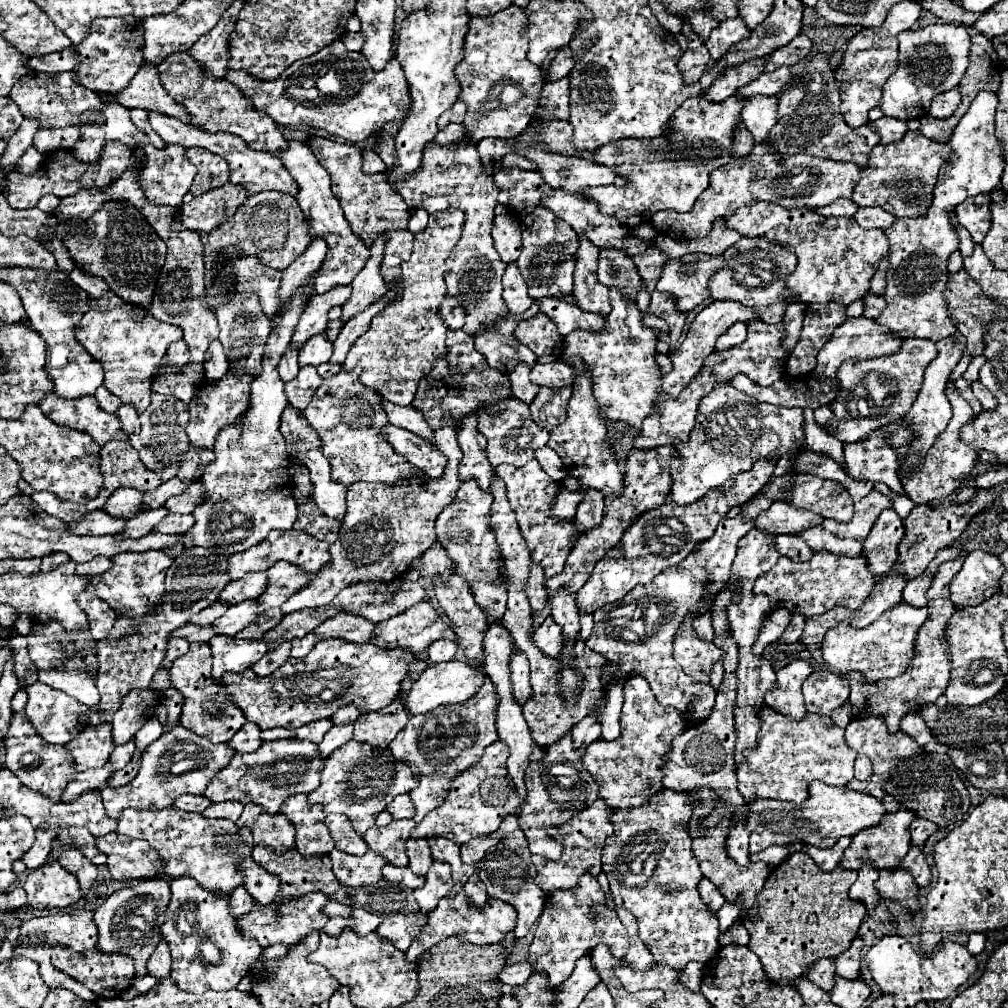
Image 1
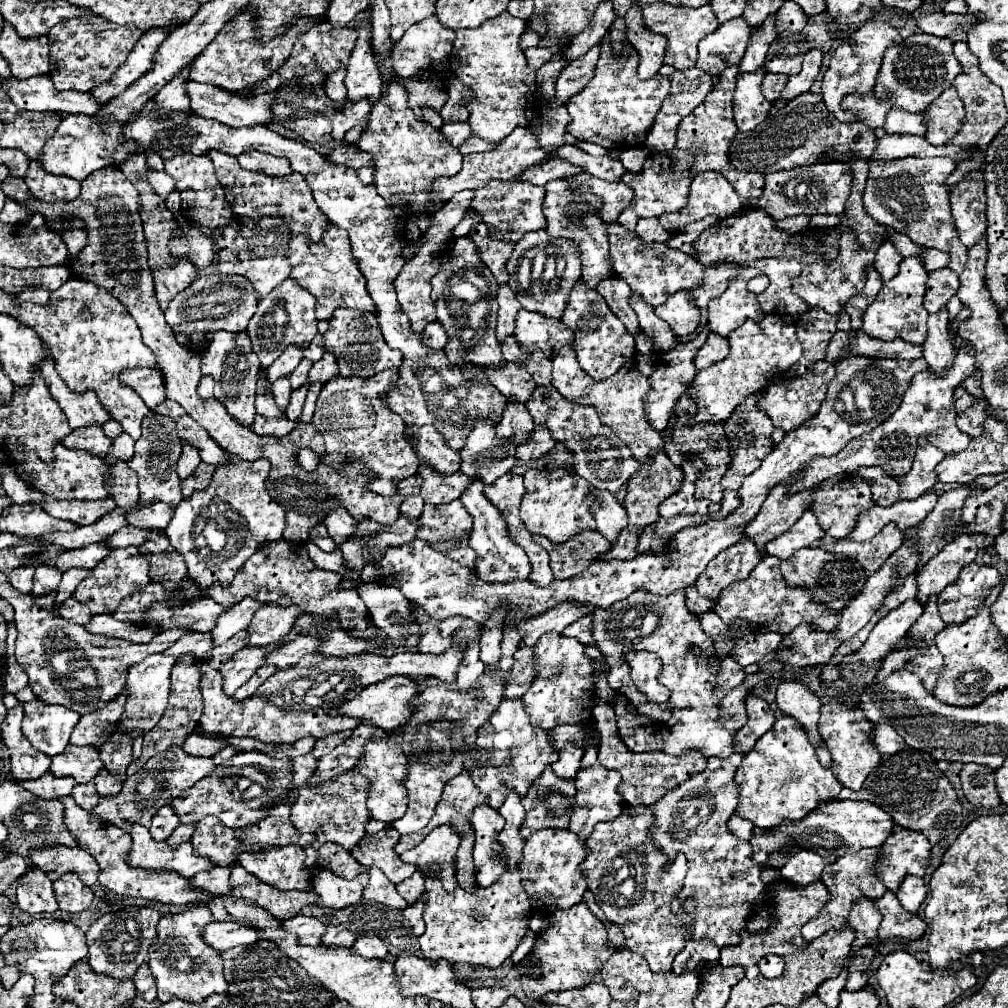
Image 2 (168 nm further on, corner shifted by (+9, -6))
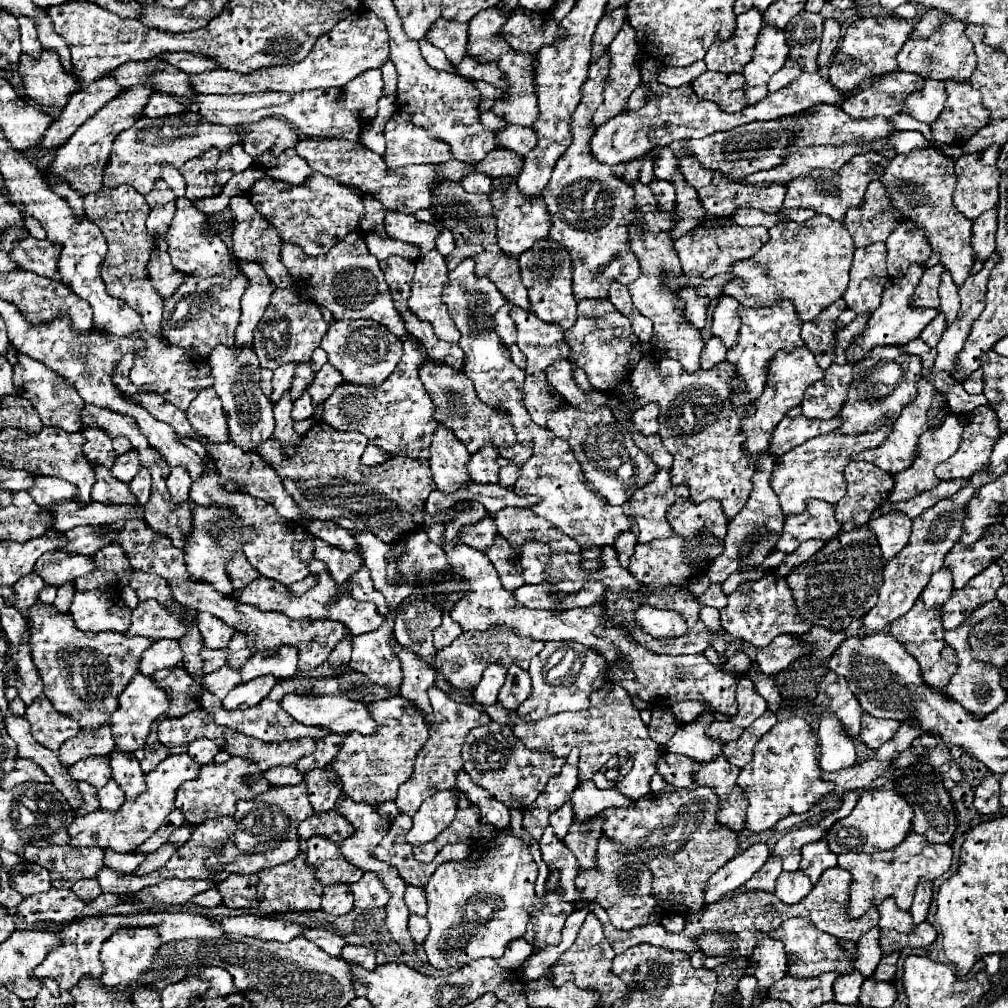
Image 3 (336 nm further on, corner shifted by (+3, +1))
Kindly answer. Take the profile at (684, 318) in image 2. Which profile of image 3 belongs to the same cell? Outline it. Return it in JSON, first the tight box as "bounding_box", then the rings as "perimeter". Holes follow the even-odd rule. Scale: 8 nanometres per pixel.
{"bounding_box":[681,287,709,329],"perimeter":[[[685,287],[681,291],[681,299],[685,301],[685,317],[689,319],[691,325],[695,325],[697,329],[703,329],[705,327],[705,313],[707,313],[707,307],[709,307],[709,299],[707,297],[699,297],[695,289],[691,287]]]}

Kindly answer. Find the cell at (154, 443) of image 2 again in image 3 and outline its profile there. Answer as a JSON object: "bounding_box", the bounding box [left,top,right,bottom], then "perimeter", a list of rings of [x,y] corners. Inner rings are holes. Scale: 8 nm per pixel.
{"bounding_box":[145,465,191,549],"perimeter":[[[151,465],[149,471],[153,477],[153,491],[151,491],[151,501],[145,505],[145,523],[153,531],[167,535],[175,547],[183,549],[183,539],[187,539],[187,531],[191,529],[189,503],[183,503],[171,511],[169,509],[171,499],[165,487],[165,479],[161,477],[161,467]]]}

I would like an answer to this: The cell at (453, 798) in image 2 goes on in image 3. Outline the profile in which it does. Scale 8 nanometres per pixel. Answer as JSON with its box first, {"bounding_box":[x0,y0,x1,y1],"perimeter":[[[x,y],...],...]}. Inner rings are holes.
{"bounding_box":[406,789,457,846],"perimeter":[[[457,789],[437,791],[433,797],[423,801],[423,807],[413,817],[413,826],[406,840],[413,846],[433,841],[445,827],[451,825],[457,813]]]}

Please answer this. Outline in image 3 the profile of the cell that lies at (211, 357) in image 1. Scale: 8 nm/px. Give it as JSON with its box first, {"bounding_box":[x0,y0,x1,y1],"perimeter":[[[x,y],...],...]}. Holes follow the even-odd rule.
{"bounding_box":[185,387,229,443],"perimeter":[[[213,387],[201,391],[197,399],[191,401],[189,409],[185,411],[191,427],[199,431],[199,437],[211,443],[225,443],[229,441],[227,435],[227,419],[221,409],[221,401],[215,395]]]}

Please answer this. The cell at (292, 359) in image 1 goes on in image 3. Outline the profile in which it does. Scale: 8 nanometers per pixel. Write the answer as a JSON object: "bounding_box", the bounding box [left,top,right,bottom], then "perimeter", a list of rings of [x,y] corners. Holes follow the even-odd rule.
{"bounding_box":[273,393,301,455],"perimeter":[[[285,393],[281,397],[281,401],[277,401],[273,405],[273,411],[275,411],[275,431],[273,431],[273,437],[281,443],[281,449],[283,449],[285,455],[295,455],[295,447],[301,441],[301,435],[297,435],[295,429],[293,429],[291,407],[293,407],[293,403],[291,403],[289,393]]]}

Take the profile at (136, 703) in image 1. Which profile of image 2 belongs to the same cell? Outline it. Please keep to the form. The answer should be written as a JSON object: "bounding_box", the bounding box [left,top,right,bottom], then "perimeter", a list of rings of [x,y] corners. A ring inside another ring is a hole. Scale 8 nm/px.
{"bounding_box":[101,728,131,780],"perimeter":[[[121,728],[115,730],[109,740],[105,740],[105,746],[101,746],[101,760],[105,768],[113,774],[119,774],[121,780],[125,780],[127,764],[131,758],[131,738]]]}

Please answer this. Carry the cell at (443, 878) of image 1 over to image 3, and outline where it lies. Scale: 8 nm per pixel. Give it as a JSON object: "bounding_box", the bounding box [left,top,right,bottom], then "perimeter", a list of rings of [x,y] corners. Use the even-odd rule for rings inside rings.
{"bounding_box":[409,915,429,947],"perimeter":[[[415,915],[409,917],[409,933],[411,933],[411,939],[415,941],[417,947],[423,945],[427,931],[429,931],[429,923],[425,917],[415,917]]]}

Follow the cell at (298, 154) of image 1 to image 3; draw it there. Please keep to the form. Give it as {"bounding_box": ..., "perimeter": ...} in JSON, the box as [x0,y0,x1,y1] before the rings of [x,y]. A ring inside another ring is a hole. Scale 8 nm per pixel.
{"bounding_box":[281,233,405,337],"perimeter":[[[361,233],[347,235],[329,253],[319,257],[305,255],[297,245],[283,243],[281,261],[289,269],[295,285],[307,293],[317,305],[331,311],[333,319],[373,319],[385,325],[395,337],[405,337],[405,325],[393,307],[389,285],[385,283],[379,261],[367,251],[367,243]]]}

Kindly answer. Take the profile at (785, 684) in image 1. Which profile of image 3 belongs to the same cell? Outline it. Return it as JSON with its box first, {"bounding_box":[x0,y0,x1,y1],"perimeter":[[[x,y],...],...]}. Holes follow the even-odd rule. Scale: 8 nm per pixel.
{"bounding_box":[819,713,855,771],"perimeter":[[[823,713],[819,721],[819,739],[819,765],[823,771],[839,771],[855,763],[855,743],[853,739],[847,739],[833,713]]]}

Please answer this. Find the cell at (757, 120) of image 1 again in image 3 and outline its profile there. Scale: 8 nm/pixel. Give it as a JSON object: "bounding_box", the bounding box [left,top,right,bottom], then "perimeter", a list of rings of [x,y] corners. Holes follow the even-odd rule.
{"bounding_box":[743,23,789,105],"perimeter":[[[763,23],[753,59],[743,71],[745,95],[749,105],[765,99],[765,95],[769,93],[767,83],[771,75],[783,67],[787,57],[789,57],[789,47],[787,47],[783,31],[779,27],[771,27],[769,23]]]}

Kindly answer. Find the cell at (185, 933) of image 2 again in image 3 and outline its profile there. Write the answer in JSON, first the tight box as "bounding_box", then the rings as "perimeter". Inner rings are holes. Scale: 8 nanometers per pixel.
{"bounding_box":[191,967,233,999],"perimeter":[[[205,967],[201,973],[191,971],[191,975],[197,975],[205,981],[209,981],[211,989],[205,995],[205,999],[213,999],[213,997],[227,997],[233,993],[233,977],[221,969],[221,967]]]}

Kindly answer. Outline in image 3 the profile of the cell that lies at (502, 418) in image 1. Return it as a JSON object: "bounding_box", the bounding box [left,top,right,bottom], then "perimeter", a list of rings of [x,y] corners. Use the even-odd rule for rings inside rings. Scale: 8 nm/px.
{"bounding_box":[467,445,499,483],"perimeter":[[[487,445],[475,455],[471,455],[471,461],[467,463],[471,479],[475,483],[497,483],[499,481],[497,457],[499,457],[499,451],[493,445]]]}

